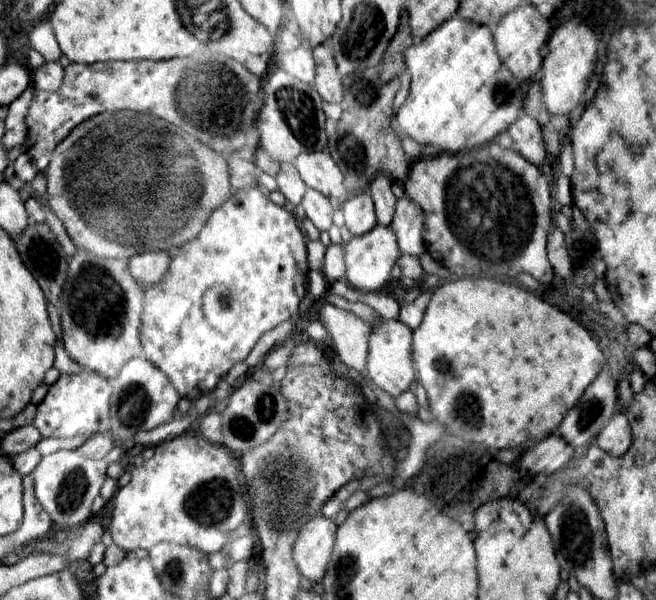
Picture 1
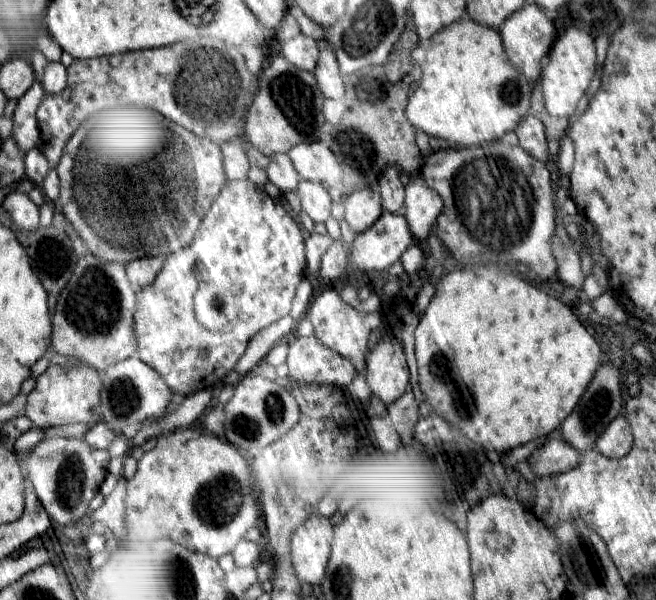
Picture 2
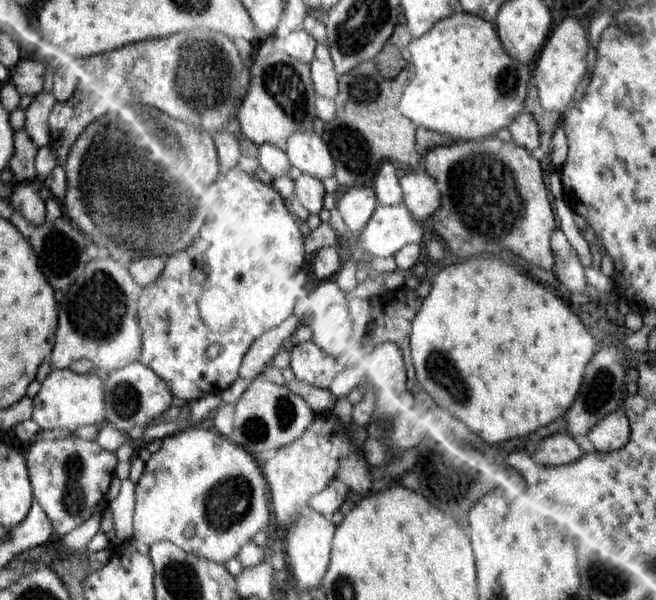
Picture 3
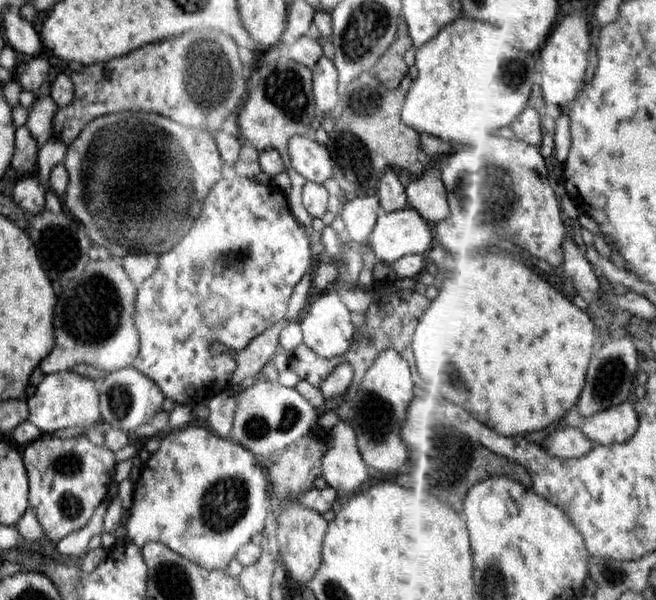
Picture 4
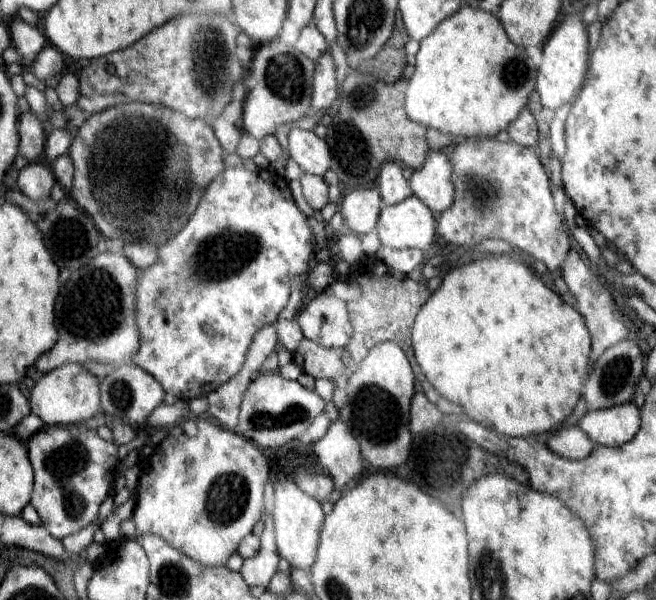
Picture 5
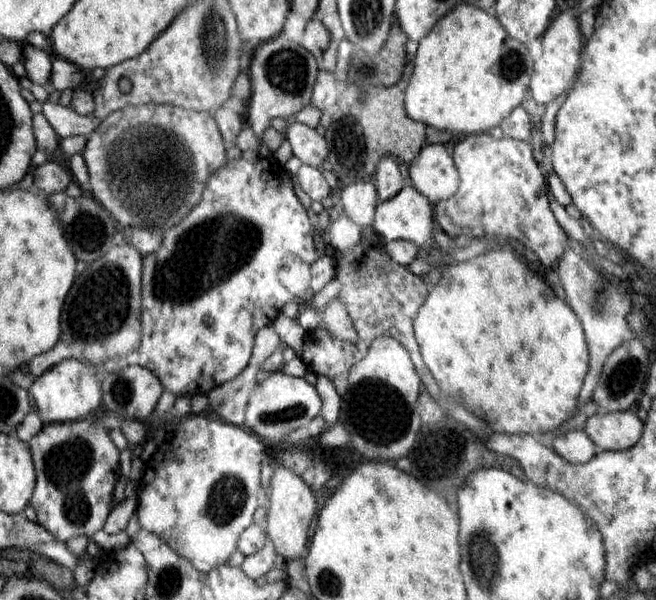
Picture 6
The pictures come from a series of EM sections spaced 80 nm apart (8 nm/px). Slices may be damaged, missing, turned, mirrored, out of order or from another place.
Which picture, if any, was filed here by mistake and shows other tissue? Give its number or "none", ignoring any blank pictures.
none

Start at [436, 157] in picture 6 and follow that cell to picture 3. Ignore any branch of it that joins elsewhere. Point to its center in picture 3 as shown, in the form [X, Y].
[420, 192]

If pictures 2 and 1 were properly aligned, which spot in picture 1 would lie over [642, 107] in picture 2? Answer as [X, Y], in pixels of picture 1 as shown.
[640, 98]

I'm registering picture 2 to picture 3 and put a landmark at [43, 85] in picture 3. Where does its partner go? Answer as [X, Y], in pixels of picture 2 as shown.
[39, 81]

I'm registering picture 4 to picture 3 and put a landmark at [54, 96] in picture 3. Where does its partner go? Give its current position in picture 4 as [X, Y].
[49, 97]

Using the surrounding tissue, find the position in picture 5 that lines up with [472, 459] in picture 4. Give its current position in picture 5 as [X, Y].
[471, 464]

